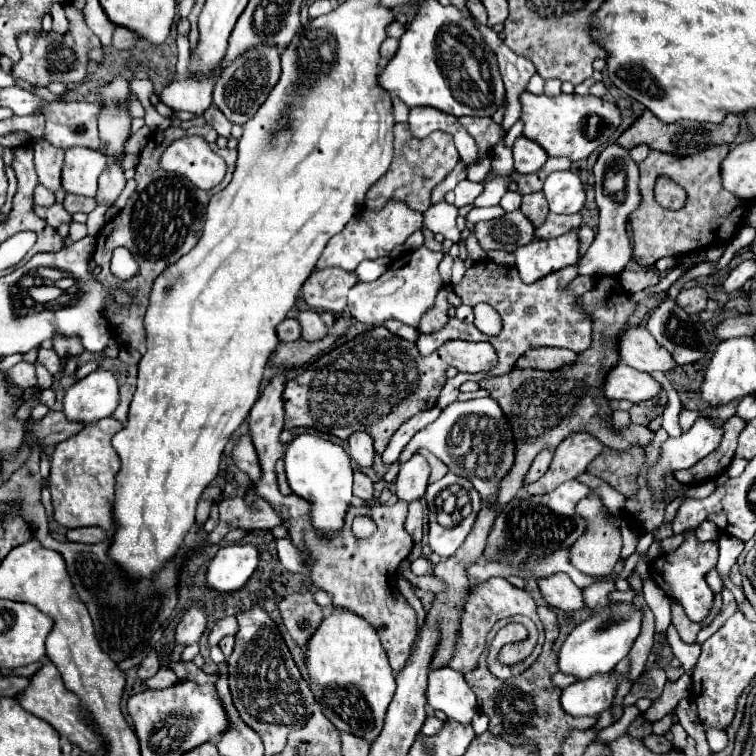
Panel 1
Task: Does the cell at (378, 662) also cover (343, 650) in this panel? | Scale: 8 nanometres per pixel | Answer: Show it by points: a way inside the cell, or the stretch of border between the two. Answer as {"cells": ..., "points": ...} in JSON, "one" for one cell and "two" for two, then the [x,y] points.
{"cells":"one","points":[[346,664]]}

